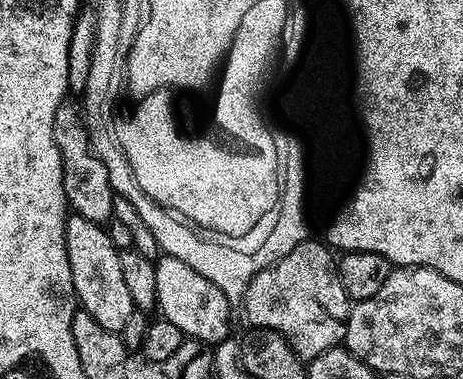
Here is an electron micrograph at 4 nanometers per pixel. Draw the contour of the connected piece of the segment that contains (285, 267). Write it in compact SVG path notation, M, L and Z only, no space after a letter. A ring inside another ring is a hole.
M304 239L280 261L254 275L243 300L250 328L279 333L297 356L306 361L318 359L344 340L351 306L337 276L338 260L334 252L315 239Z

